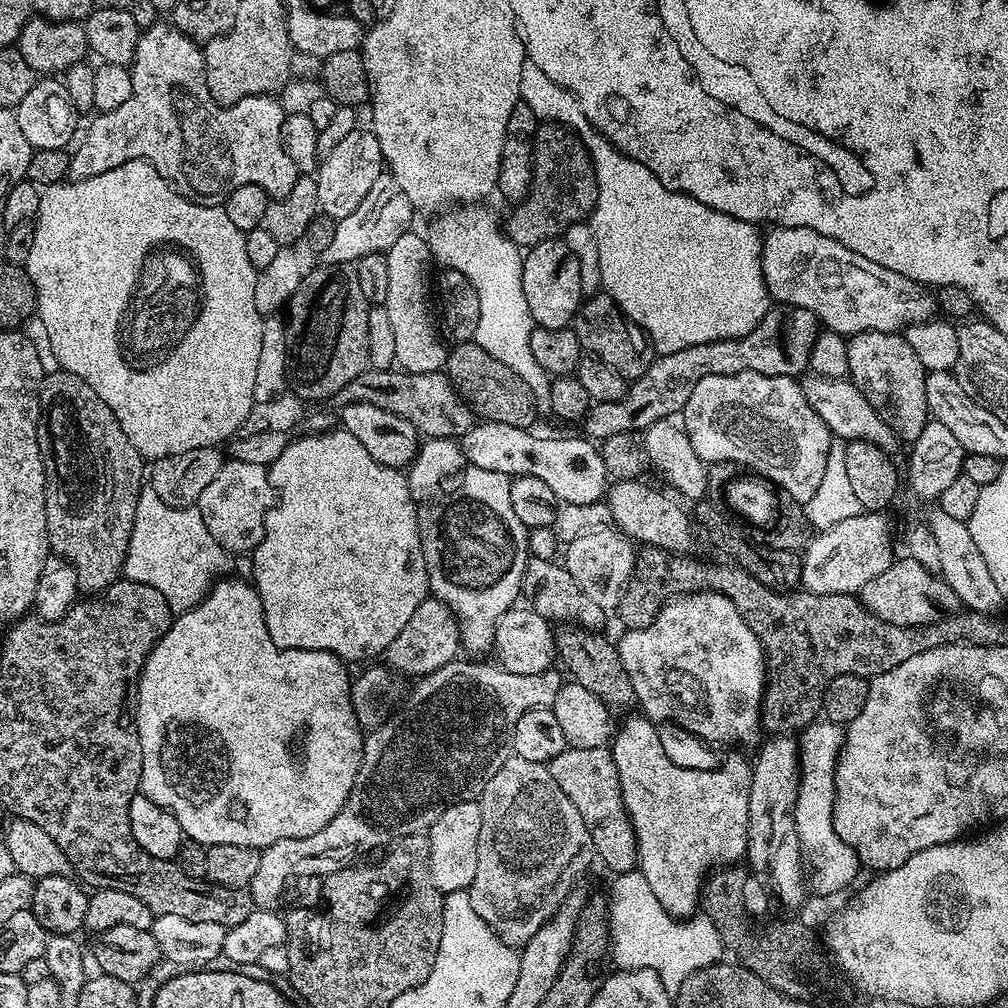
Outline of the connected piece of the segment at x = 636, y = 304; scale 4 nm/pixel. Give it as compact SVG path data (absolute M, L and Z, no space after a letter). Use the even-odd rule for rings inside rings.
M591 134L582 140L583 147L590 153L592 171L596 177L596 205L592 208L590 227L592 237L596 240L598 250L598 266L600 267L600 288L620 308L620 311L628 317L633 325L641 324L646 335L652 339L652 344L657 353L677 352L686 350L690 346L699 344L712 344L715 340L737 340L739 336L750 334L754 326L768 312L770 297L768 288L764 284L764 271L760 268L760 253L762 251L762 236L757 225L748 224L733 216L727 216L707 208L702 202L690 198L681 192L672 192L666 186L662 186L655 176L649 174L637 160L631 160L623 152L610 150L610 145L603 136Z

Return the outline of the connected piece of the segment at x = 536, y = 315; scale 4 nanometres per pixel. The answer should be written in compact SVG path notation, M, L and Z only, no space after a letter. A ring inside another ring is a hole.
M563 239L547 240L527 249L521 266L521 289L533 321L541 328L566 328L582 303L580 267Z

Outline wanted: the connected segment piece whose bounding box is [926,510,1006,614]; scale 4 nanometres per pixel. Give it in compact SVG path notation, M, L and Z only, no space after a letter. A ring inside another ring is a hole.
M936 510L926 527L932 532L934 539L938 542L938 553L940 557L939 575L954 590L954 594L960 600L965 609L973 612L996 614L1006 600L1005 593L998 590L994 578L990 578L990 566L986 566L986 558L982 558L982 550L974 546L974 538L970 534L967 523L958 518L950 518L950 514Z

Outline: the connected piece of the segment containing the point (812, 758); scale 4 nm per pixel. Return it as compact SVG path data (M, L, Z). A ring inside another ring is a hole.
M821 719L821 724L812 722L807 725L808 733L799 741L799 772L800 772L800 788L797 794L797 802L795 807L796 831L802 837L802 844L812 848L812 852L816 856L821 856L820 864L824 869L821 870L820 876L824 880L820 880L816 884L816 888L820 892L836 892L840 888L840 884L848 884L856 876L856 871L861 871L861 861L856 859L855 852L852 851L849 844L839 839L834 831L834 793L837 791L836 786L836 761L840 755L840 749L844 742L844 732L841 725L827 719Z

